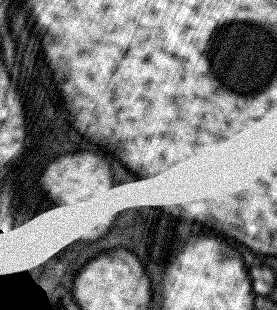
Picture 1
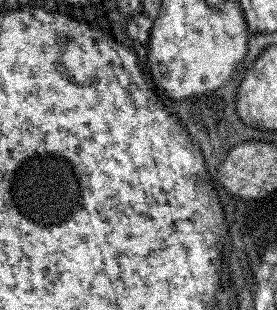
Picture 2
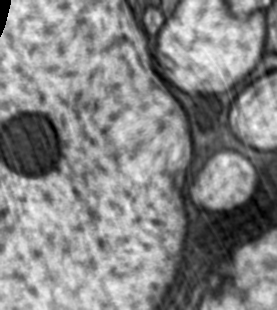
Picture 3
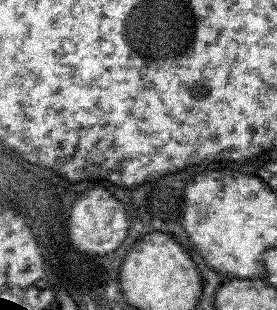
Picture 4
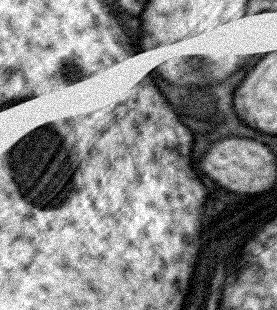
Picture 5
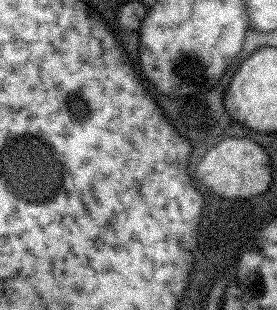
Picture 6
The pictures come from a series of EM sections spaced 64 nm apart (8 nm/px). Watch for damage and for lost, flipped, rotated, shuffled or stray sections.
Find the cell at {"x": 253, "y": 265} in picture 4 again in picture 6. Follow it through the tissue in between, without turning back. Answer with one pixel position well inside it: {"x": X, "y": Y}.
{"x": 188, "y": 40}

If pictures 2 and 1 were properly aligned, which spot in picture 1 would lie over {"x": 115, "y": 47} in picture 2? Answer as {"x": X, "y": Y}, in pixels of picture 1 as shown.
{"x": 274, "y": 250}

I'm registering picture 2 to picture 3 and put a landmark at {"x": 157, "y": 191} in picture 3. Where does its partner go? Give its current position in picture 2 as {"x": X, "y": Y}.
{"x": 187, "y": 189}

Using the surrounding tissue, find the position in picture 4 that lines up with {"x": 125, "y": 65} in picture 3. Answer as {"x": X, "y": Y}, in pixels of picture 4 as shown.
{"x": 226, "y": 132}

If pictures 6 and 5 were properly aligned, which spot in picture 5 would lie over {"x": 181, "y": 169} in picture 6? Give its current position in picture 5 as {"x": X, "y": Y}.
{"x": 182, "y": 156}

